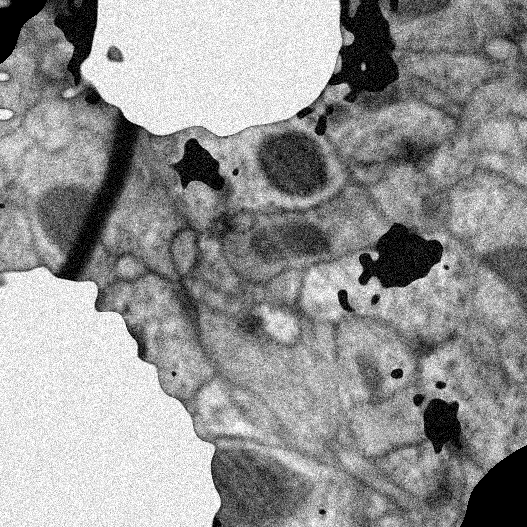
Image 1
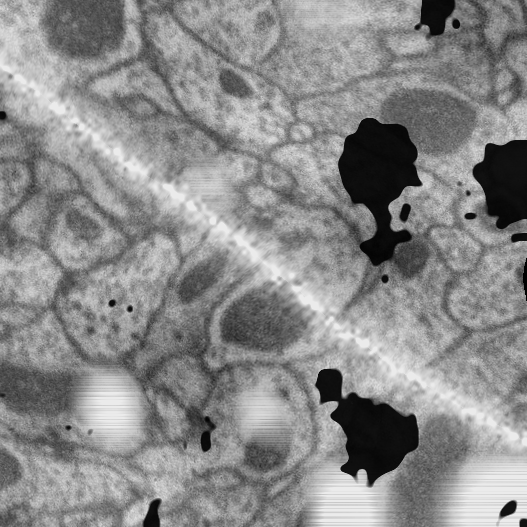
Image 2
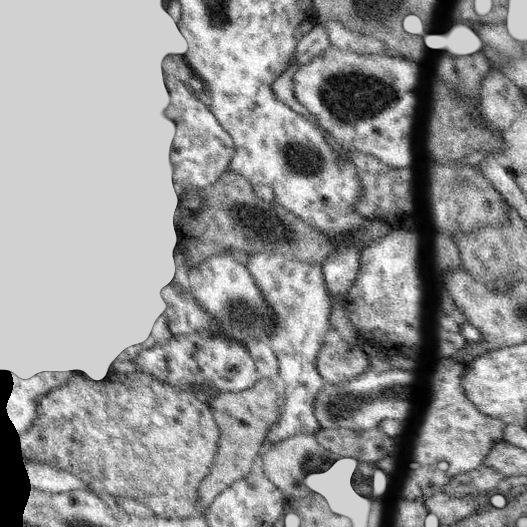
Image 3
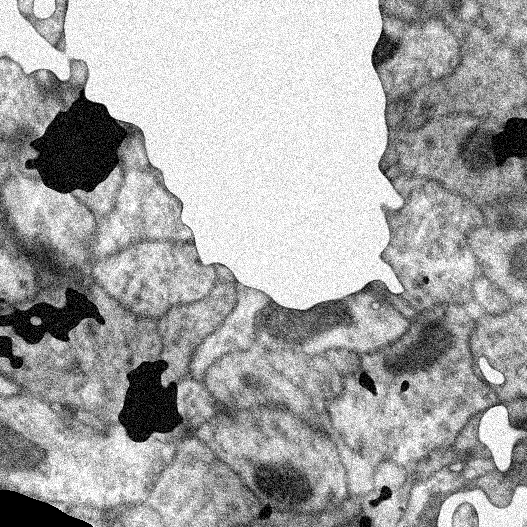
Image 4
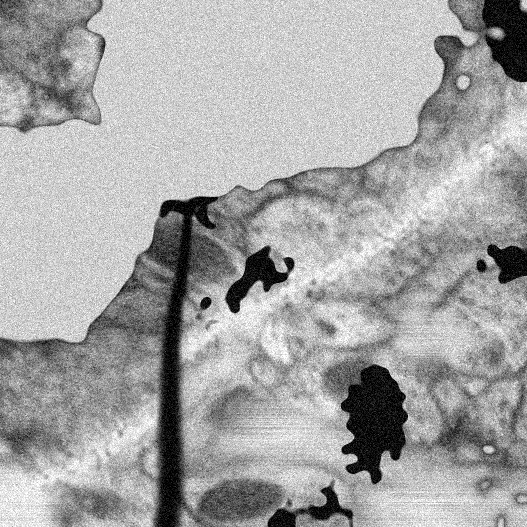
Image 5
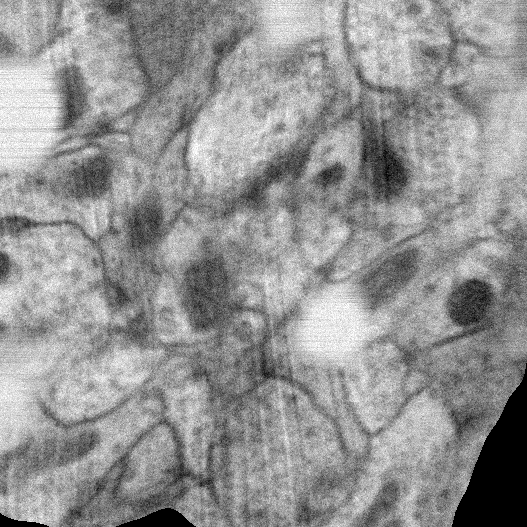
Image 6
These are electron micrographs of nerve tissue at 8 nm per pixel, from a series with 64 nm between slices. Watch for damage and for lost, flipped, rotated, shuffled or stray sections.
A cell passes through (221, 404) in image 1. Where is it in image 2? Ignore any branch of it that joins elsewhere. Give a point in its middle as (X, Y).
(146, 80)

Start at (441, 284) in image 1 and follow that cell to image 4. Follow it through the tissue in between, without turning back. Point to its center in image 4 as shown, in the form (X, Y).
(154, 279)

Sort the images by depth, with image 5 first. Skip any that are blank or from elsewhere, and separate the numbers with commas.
5, 6, 3, 4, 2, 1

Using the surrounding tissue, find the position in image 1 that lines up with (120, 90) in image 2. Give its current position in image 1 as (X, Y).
(248, 421)

